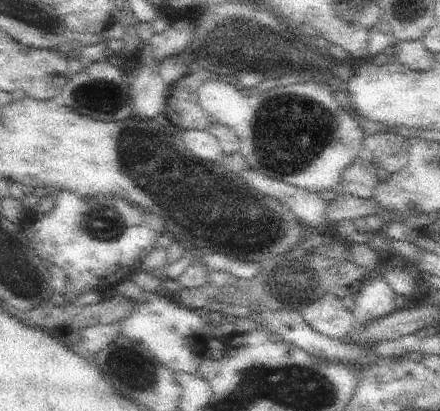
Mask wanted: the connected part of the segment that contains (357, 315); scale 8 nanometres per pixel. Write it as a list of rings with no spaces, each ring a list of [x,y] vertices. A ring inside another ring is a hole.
[[[379,275],[360,291],[353,311],[354,324],[362,328],[370,321],[386,318],[398,307],[398,296],[392,287]]]

